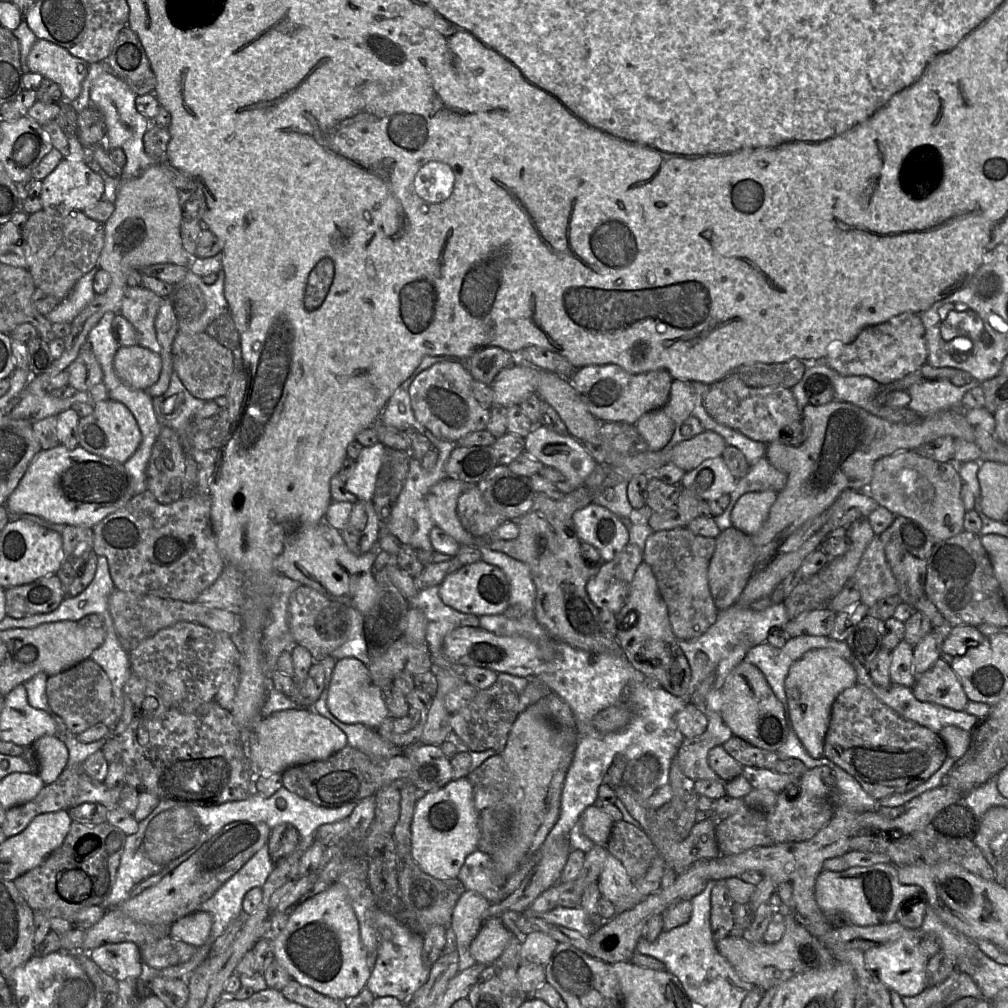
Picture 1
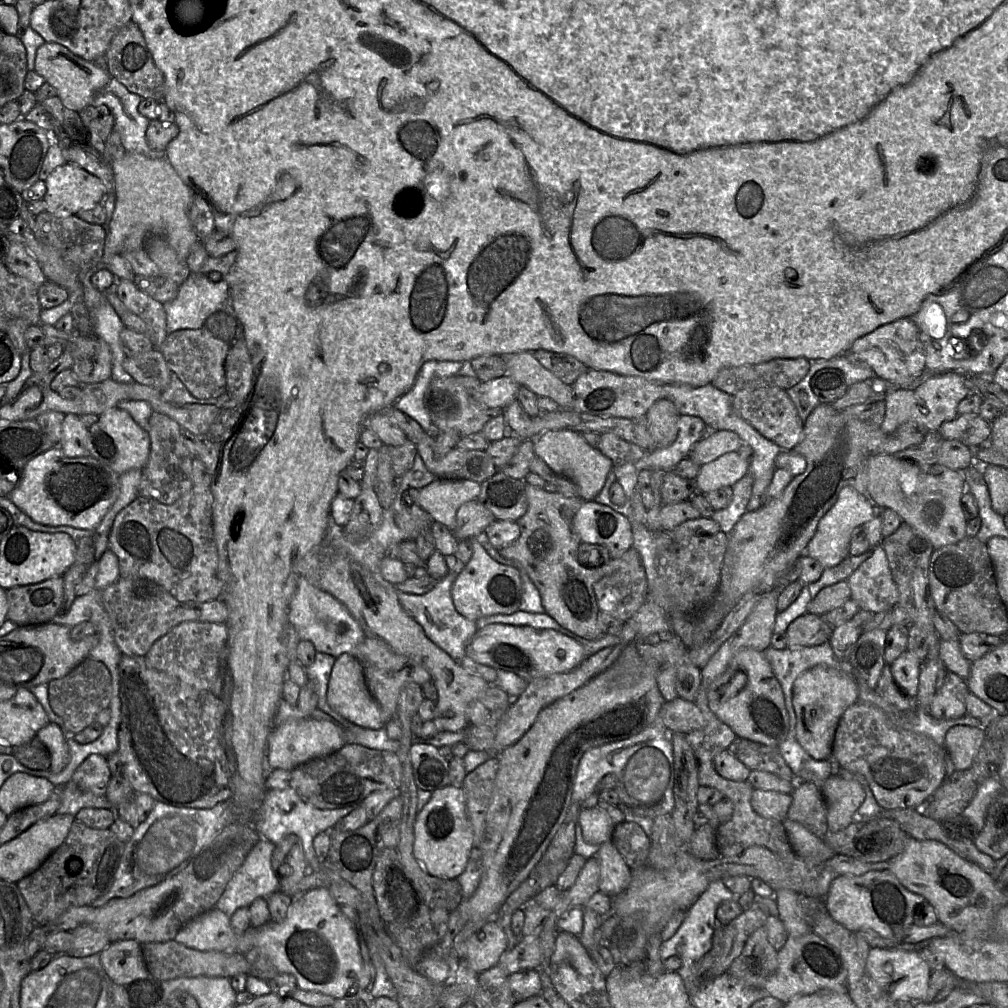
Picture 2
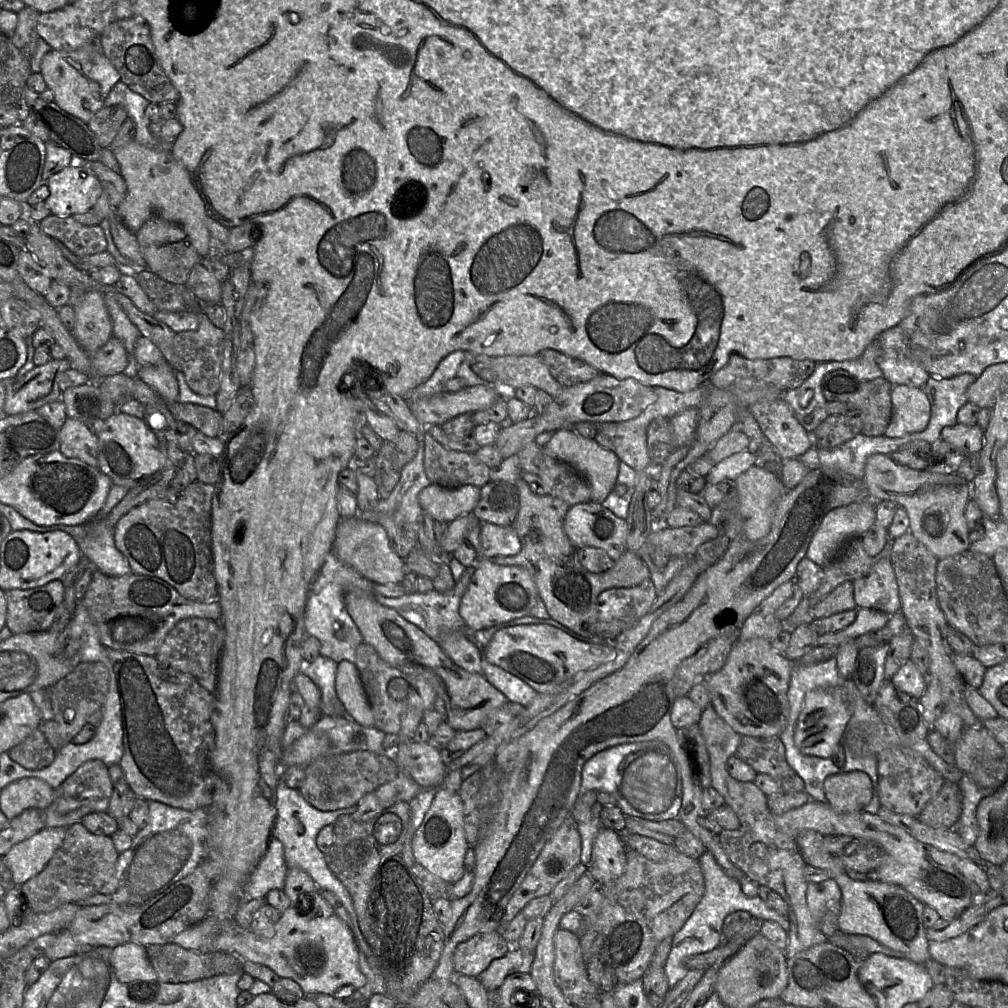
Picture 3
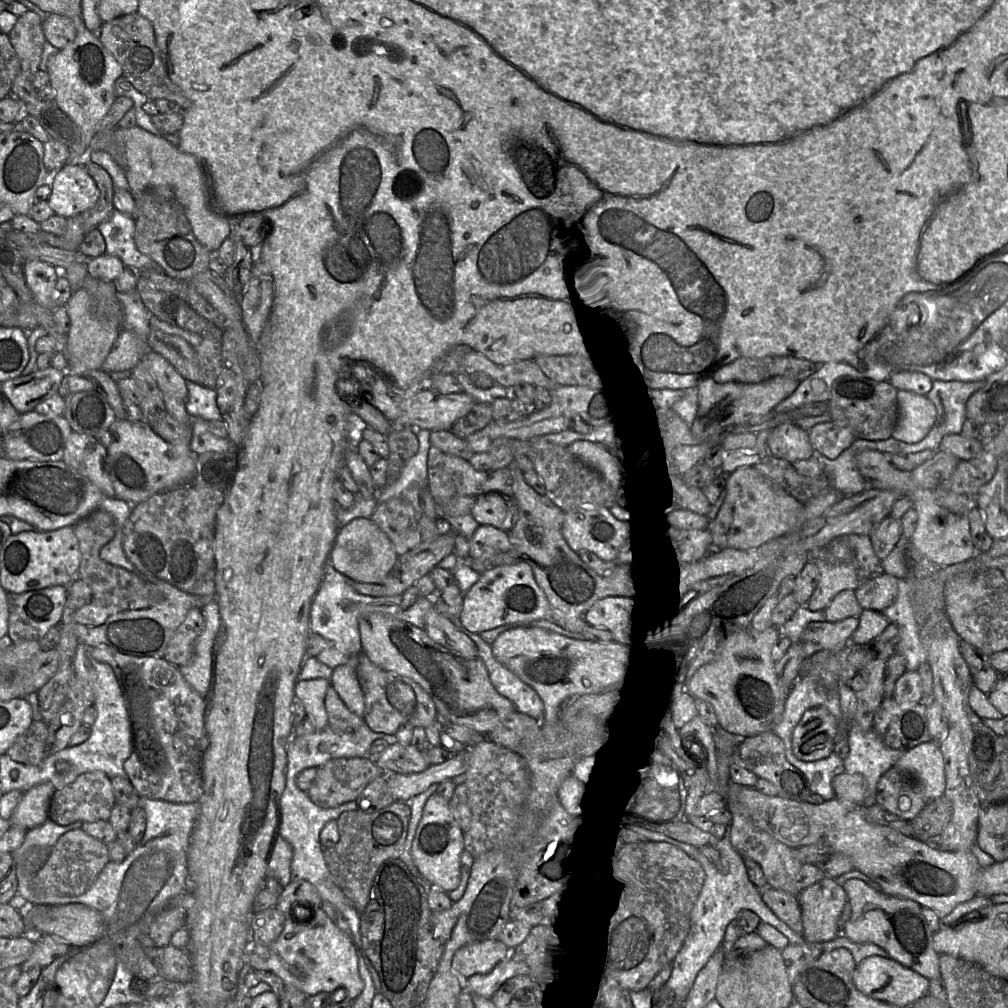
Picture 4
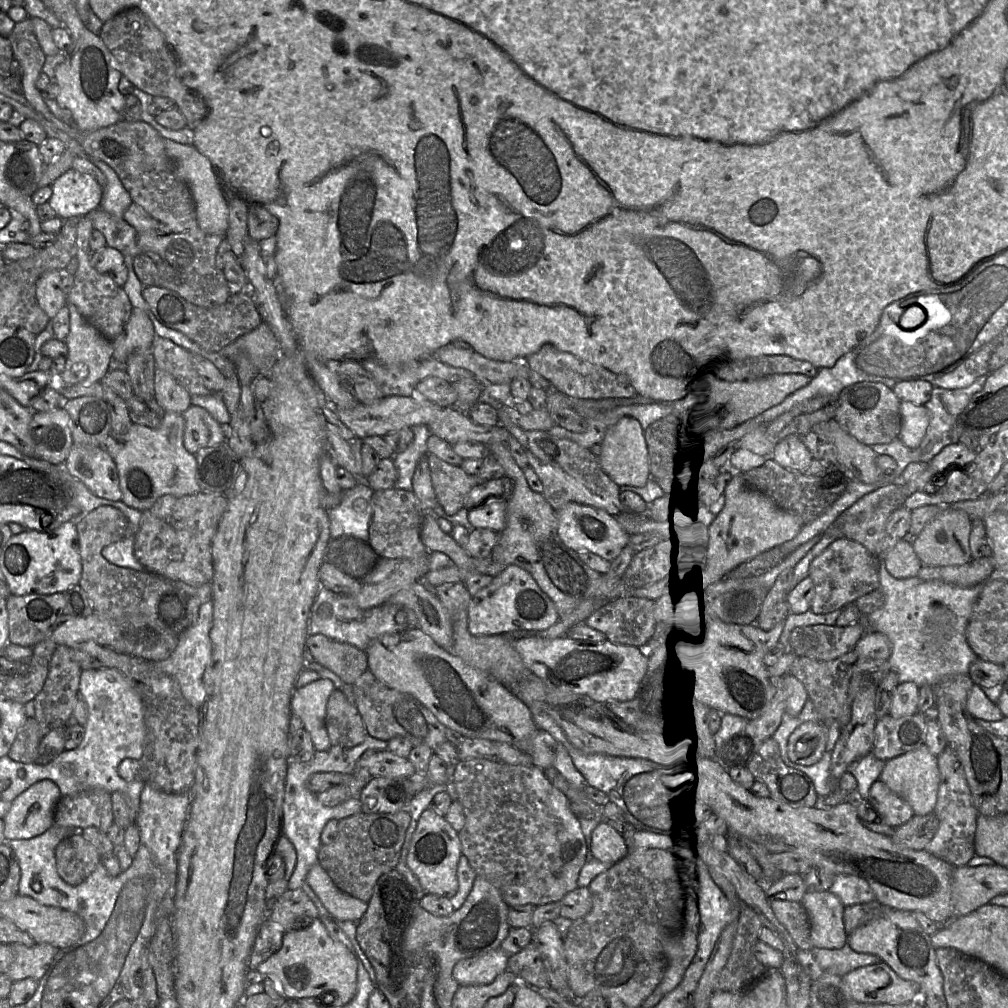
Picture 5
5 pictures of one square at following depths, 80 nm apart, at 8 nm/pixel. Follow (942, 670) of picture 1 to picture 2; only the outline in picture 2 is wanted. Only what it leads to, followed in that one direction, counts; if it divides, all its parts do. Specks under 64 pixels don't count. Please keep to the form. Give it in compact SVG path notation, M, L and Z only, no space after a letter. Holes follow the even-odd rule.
M947 671L943 685L935 693L929 713L935 718L954 719L967 713L966 696L968 687L966 681L956 673Z

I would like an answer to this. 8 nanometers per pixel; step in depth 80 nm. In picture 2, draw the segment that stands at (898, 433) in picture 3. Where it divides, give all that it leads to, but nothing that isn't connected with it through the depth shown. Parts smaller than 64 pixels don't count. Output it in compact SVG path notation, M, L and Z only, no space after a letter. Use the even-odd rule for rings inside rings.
M897 389L886 395L886 412L880 428L893 434L903 424L917 416L918 401L913 390Z

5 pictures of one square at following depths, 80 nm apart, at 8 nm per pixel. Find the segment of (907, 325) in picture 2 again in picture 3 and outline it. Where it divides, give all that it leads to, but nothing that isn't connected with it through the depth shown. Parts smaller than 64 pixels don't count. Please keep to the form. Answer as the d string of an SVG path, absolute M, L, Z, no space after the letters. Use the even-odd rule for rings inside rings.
M899 325L883 331L874 341L880 347L878 365L887 381L892 385L924 387L930 375L910 355L907 335Z

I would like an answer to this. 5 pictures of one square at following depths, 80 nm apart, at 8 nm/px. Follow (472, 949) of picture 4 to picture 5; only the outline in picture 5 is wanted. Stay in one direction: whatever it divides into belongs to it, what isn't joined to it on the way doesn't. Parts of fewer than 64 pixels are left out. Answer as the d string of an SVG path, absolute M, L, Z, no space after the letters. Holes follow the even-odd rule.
M501 948L482 956L462 959L453 968L453 978L461 985L488 985L508 970L509 955Z

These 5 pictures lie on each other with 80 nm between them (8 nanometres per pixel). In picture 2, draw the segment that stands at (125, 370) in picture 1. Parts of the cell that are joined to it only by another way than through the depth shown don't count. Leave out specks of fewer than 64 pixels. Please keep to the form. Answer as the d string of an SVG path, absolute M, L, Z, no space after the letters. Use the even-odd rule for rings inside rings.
M159 349L133 356L127 355L123 367L136 382L154 387L162 392L171 383L172 371Z

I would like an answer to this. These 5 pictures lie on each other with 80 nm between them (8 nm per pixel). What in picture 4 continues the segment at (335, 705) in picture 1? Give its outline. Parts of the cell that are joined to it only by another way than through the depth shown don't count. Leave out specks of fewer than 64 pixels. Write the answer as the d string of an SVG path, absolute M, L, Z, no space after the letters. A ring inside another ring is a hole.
M342 664L333 669L331 685L347 708L364 720L364 694L361 689L356 669Z

